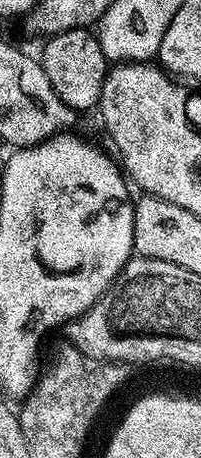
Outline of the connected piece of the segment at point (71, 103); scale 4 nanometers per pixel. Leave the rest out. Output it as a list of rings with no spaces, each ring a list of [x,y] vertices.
[[[91,29],[67,30],[53,34],[44,46],[42,65],[54,92],[71,110],[95,111],[100,105],[104,79],[108,77],[110,63],[100,47],[99,37]]]

